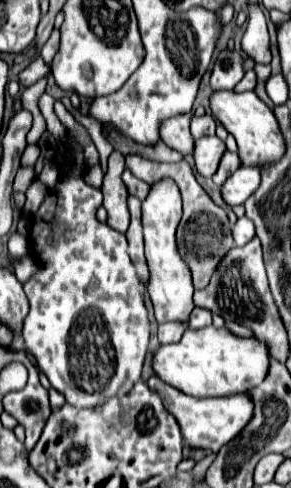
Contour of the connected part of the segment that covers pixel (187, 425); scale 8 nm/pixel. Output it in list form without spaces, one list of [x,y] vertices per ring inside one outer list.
[[[151,374],[147,384],[151,386],[151,390],[161,394],[165,408],[179,420],[183,440],[191,448],[219,450],[223,444],[233,440],[247,426],[247,422],[251,422],[253,404],[251,404],[251,396],[247,394],[235,394],[235,396],[223,396],[223,398],[191,398],[181,390],[167,386],[155,374]]]

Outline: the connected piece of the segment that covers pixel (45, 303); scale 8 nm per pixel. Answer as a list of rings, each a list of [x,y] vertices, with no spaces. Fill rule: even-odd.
[[[57,152],[53,162],[59,168],[61,182],[31,218],[31,244],[41,270],[23,284],[31,304],[23,322],[23,338],[27,350],[37,358],[39,370],[43,370],[51,386],[65,396],[67,404],[95,408],[107,400],[125,396],[135,382],[139,382],[149,344],[149,318],[139,278],[127,254],[125,234],[95,218],[95,210],[103,200],[101,190],[83,182],[85,168],[77,168],[67,154]]]

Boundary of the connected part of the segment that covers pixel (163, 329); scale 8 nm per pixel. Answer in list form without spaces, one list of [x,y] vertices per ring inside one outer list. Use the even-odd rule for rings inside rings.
[[[159,324],[159,344],[171,344],[177,342],[183,332],[185,332],[187,324]]]

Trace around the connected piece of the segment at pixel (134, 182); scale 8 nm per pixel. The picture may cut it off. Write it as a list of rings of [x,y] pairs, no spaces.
[[[125,168],[123,170],[123,182],[125,182],[125,186],[127,186],[127,190],[131,192],[131,194],[135,194],[139,200],[143,200],[145,196],[147,196],[147,192],[149,192],[149,184],[147,182],[143,182],[143,180],[139,180],[139,178],[135,178],[131,172],[129,172],[129,168]]]

